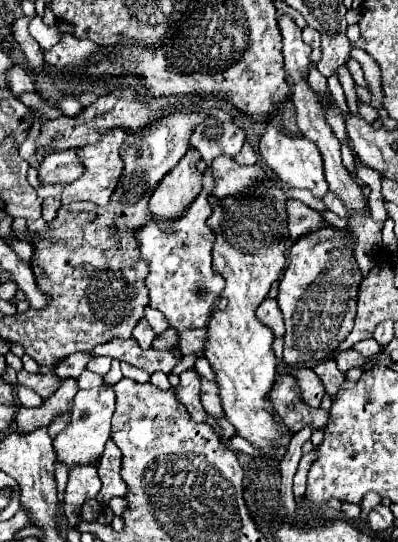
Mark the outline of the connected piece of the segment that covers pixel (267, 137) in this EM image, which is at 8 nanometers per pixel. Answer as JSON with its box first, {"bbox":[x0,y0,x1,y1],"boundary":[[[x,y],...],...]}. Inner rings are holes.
{"bbox":[259,98,327,200],"boundary":[[[291,98],[285,104],[281,104],[279,114],[273,118],[271,124],[267,124],[265,134],[259,142],[259,152],[265,158],[265,162],[269,164],[269,168],[273,168],[285,184],[289,184],[291,188],[311,190],[311,194],[317,200],[323,200],[323,196],[327,194],[327,188],[325,188],[325,176],[323,176],[323,168],[321,168],[321,154],[317,152],[317,146],[311,140],[305,140],[305,136],[301,136],[301,130],[295,124]],[[281,126],[291,134],[285,134],[281,130]]]}

